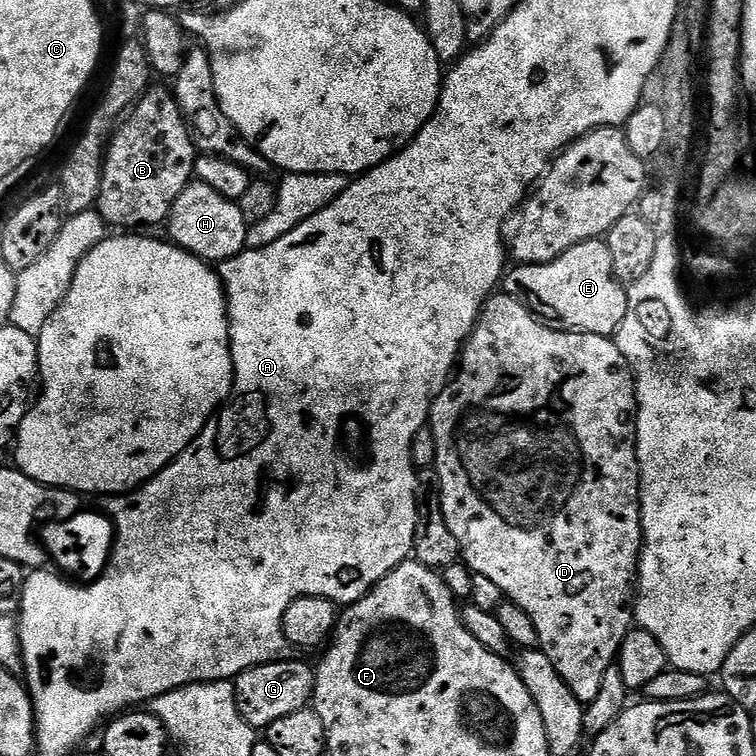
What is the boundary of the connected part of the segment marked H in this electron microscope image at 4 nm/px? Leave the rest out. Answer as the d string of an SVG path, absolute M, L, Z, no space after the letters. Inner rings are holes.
M197 179L178 194L166 221L171 243L205 262L223 262L245 251L249 247L249 227L237 201L222 198L218 190Z

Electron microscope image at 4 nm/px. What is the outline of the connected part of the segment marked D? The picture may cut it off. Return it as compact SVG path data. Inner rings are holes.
M493 294L484 303L476 329L462 345L458 367L448 385L432 403L430 427L436 443L435 469L440 479L442 514L450 534L458 538L463 563L475 575L490 578L502 590L504 600L522 606L538 630L538 647L554 662L554 670L574 690L574 698L587 706L598 698L606 670L617 663L620 644L634 628L634 597L638 592L640 554L644 527L640 524L640 463L636 461L636 377L615 339L598 334L566 332L540 319L522 302L503 294Z

